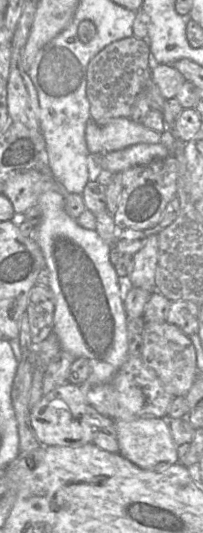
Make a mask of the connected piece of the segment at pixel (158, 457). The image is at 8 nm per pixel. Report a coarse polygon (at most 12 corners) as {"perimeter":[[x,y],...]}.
{"perimeter":[[167,418],[116,420],[120,454],[145,470],[179,463]]}

